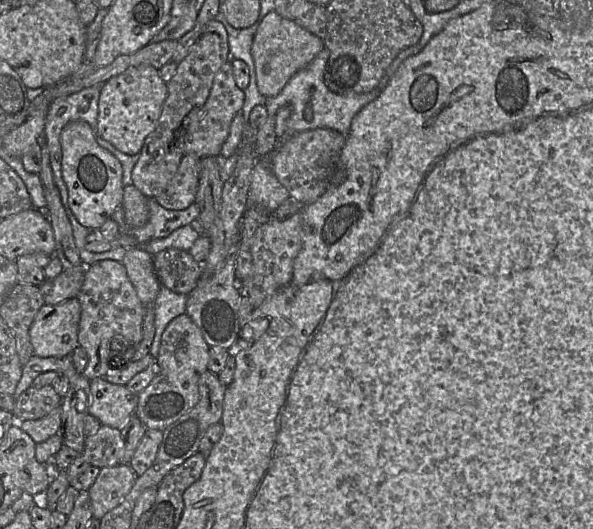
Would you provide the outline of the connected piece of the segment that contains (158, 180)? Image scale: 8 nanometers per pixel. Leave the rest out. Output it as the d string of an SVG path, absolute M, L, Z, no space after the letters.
M216 19L210 20L189 54L176 68L175 74L166 84L167 97L154 131L146 138L139 159L132 171L132 185L145 197L154 199L166 190L175 176L184 156L184 144L189 118L206 102L214 77L221 66L231 60L227 31Z

